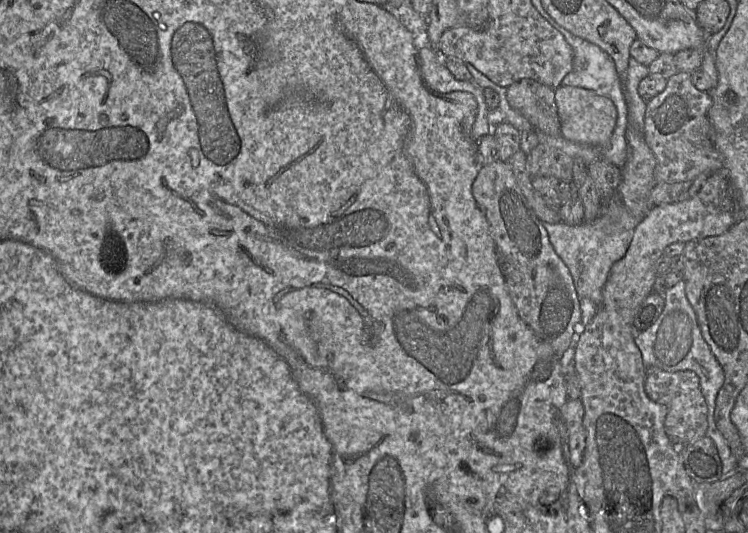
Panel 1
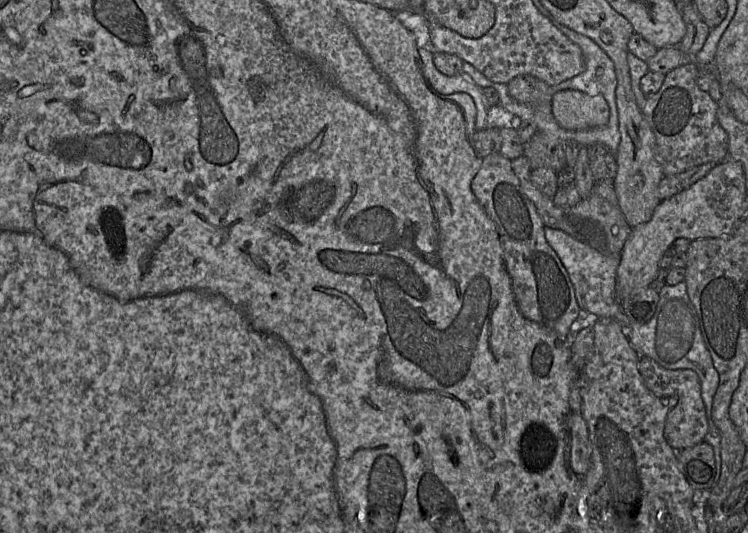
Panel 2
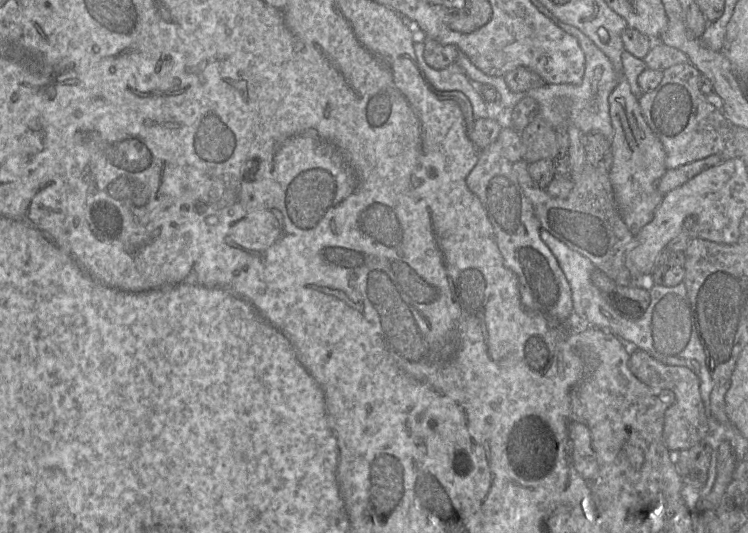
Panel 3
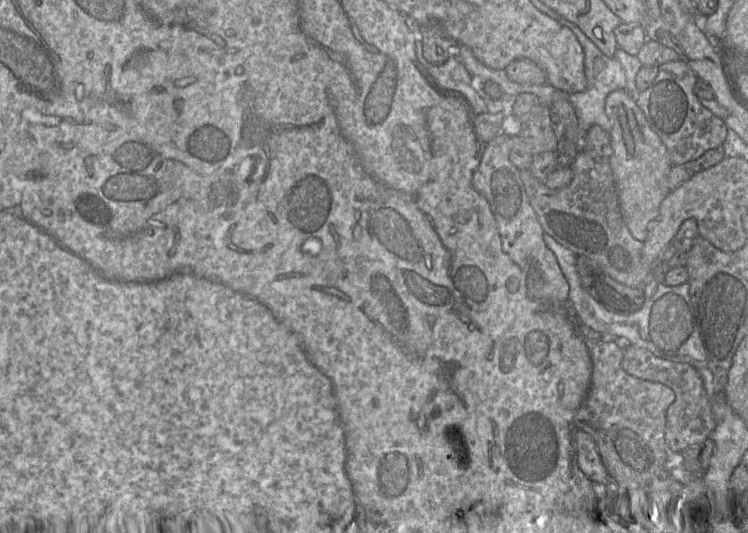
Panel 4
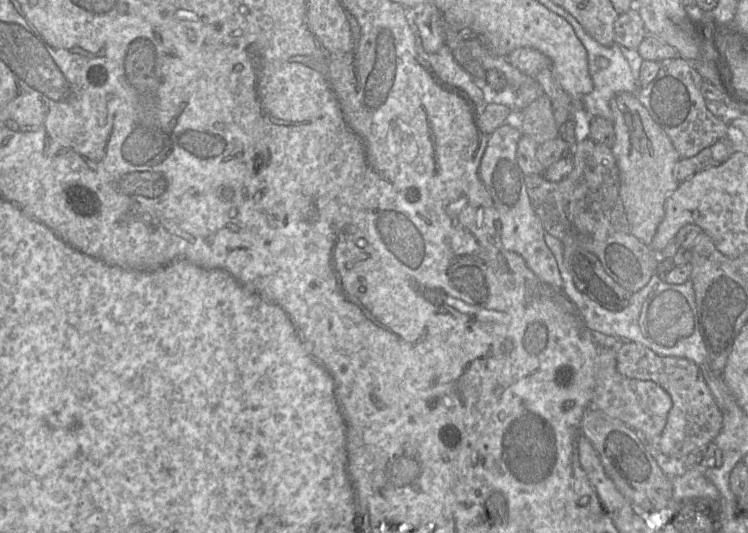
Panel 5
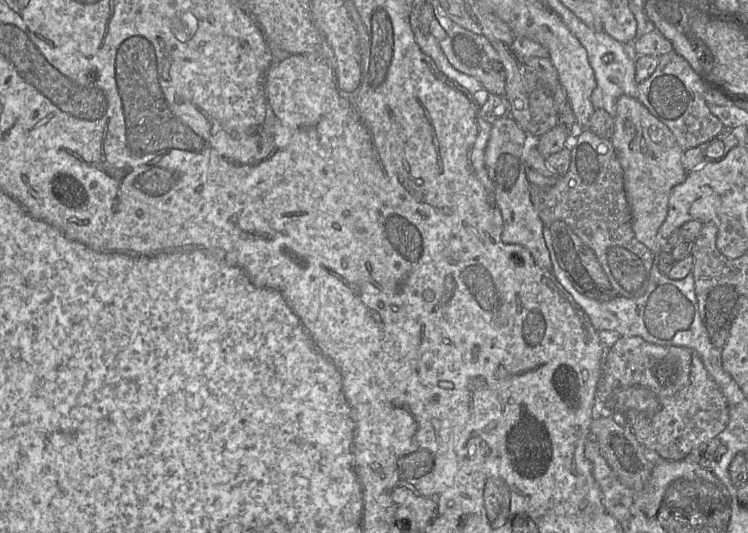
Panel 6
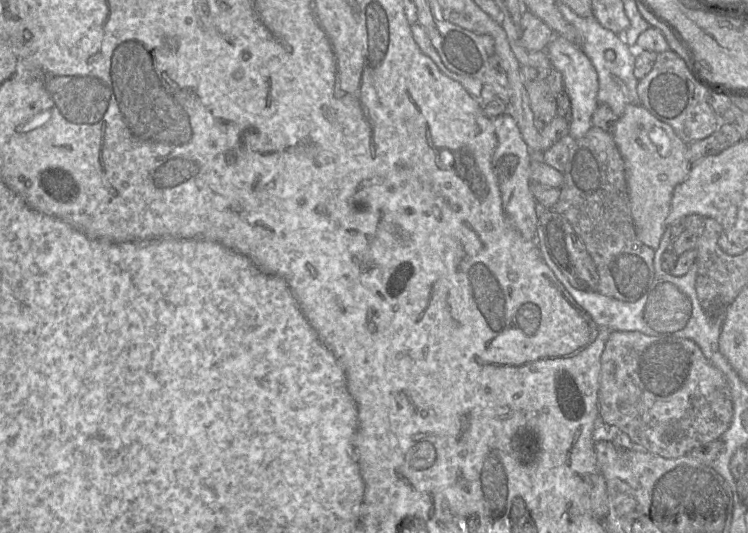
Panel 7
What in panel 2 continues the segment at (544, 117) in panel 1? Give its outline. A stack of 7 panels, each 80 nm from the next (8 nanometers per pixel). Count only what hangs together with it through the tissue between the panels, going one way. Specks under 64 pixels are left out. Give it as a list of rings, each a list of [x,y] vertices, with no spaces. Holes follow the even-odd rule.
[[[528,74],[513,78],[508,84],[509,95],[518,102],[530,104],[537,112],[552,113],[550,86]]]

